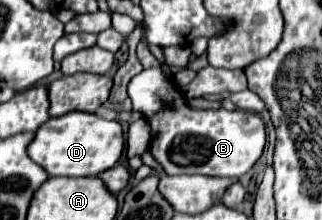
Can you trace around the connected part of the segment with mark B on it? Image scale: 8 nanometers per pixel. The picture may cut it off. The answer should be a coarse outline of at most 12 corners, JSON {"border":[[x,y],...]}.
{"border":[[160,68],[127,86],[166,174],[244,176],[264,122],[192,110]]}

